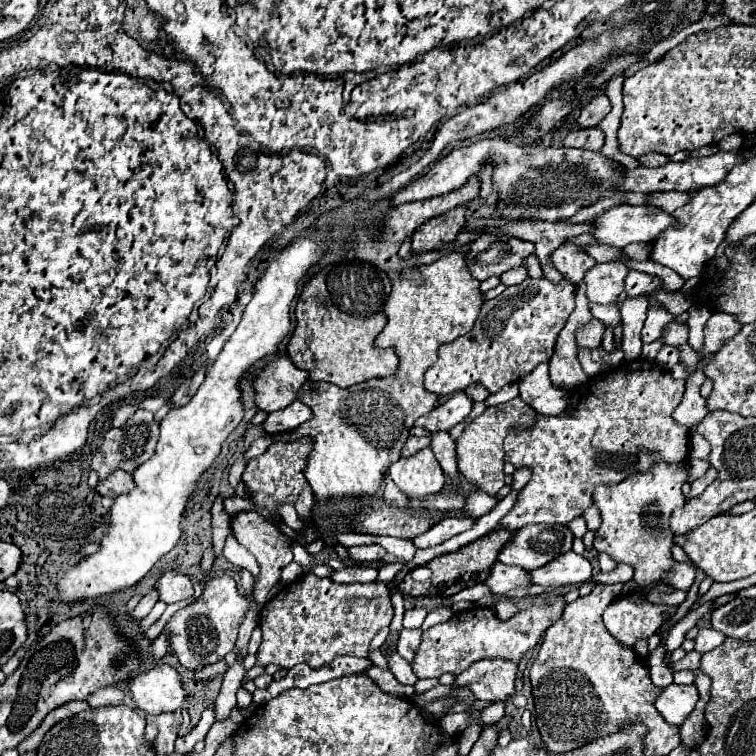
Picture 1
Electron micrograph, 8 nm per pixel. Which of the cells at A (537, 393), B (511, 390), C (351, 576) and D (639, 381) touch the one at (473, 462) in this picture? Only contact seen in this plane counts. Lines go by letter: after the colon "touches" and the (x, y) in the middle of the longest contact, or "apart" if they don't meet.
A: touches (527, 404)
B: touches (503, 402)
C: apart
D: touches (509, 432)

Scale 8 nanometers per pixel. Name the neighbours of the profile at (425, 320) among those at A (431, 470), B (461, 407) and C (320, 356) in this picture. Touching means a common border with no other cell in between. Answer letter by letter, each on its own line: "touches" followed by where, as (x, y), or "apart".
A: touches (392, 463)
B: touches (425, 413)
C: touches (374, 346)

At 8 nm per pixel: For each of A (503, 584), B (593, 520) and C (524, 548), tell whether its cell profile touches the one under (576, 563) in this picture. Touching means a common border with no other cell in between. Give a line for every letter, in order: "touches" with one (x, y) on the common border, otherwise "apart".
A: touches (528, 578)
B: apart
C: touches (550, 561)

